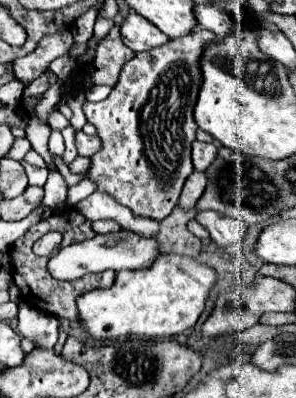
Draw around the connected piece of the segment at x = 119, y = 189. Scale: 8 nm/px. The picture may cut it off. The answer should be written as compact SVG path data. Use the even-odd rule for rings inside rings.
M197 26L187 36L173 38L163 46L157 46L147 52L137 52L133 60L125 64L121 70L119 82L111 90L111 94L103 102L85 102L83 112L87 122L97 128L101 138L101 150L91 158L91 166L85 172L85 178L95 182L97 192L107 192L119 204L131 208L139 216L147 216L153 220L163 220L171 214L173 206L179 200L185 178L193 172L191 164L191 142L195 140L197 124L193 120L193 104L197 100L201 74L197 72L197 60L201 56L201 48L213 42L215 34Z

